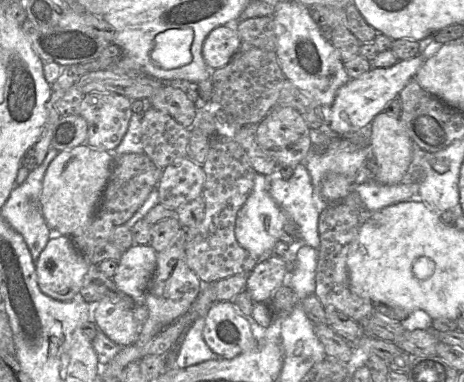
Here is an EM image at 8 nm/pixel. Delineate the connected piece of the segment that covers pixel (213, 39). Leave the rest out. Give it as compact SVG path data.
M227 24L214 28L205 38L202 56L211 70L228 64L240 46L236 24Z

